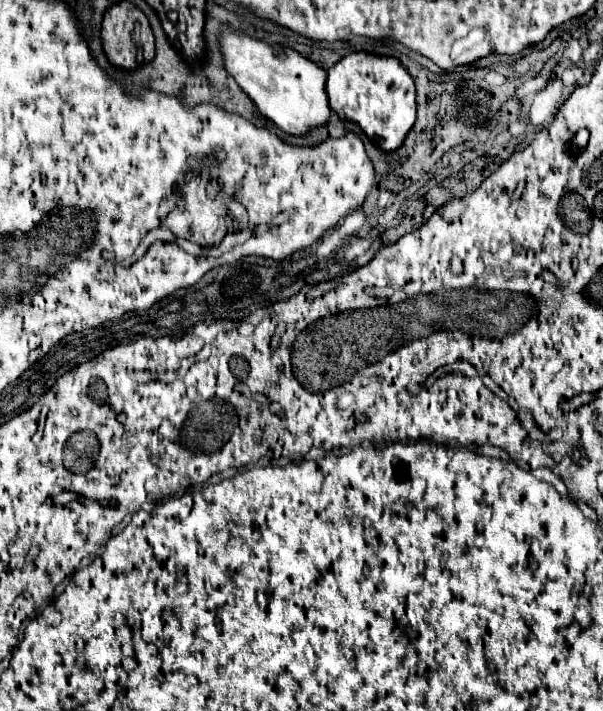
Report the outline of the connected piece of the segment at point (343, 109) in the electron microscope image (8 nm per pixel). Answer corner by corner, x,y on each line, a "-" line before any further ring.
364,51
350,53
328,69
326,93
334,113
340,119
358,123
364,133
384,151
398,149
416,121
416,85
396,57

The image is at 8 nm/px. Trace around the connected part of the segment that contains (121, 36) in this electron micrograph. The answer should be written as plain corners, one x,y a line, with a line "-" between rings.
120,1
120,3
112,5
104,13
102,45
104,45
104,51
108,55
108,61
116,67
122,67
122,69
134,69
136,67
136,45
142,47
144,61
152,61
152,57
154,57
154,35
152,35
152,27
148,23
148,17
134,3

